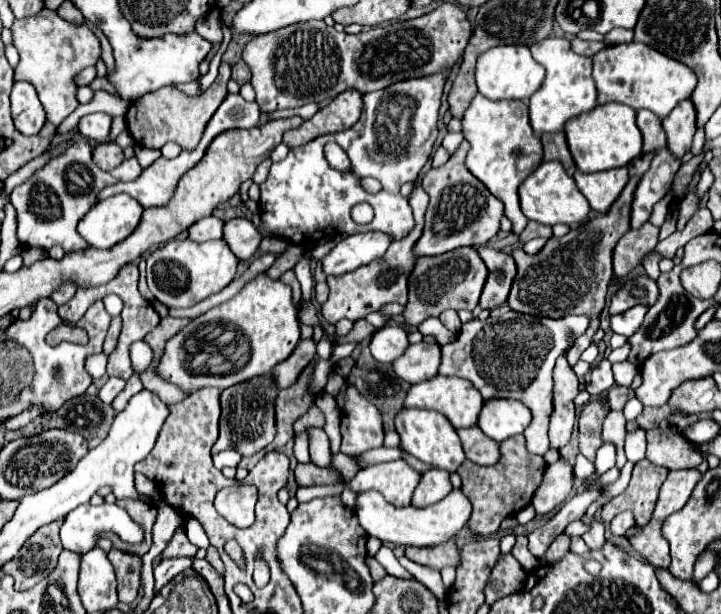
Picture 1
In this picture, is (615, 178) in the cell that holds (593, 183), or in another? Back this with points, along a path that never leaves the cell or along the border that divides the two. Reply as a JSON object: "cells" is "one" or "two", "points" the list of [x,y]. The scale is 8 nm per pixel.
{"cells":"one","points":[[605,185]]}

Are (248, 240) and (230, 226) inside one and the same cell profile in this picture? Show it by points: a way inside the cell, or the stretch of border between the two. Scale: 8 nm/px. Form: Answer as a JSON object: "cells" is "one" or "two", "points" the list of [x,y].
{"cells":"one","points":[[240,231]]}

